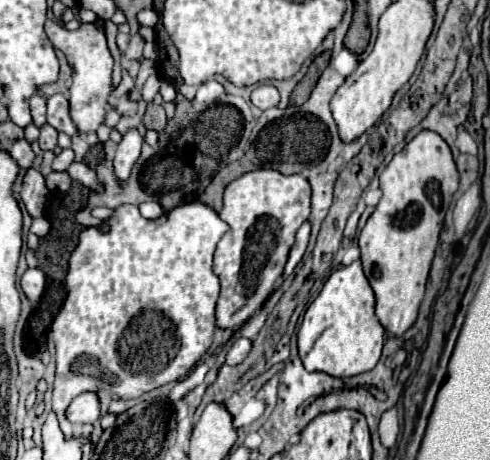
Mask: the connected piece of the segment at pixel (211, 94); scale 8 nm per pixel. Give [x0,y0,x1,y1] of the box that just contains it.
[195,81,223,107]

